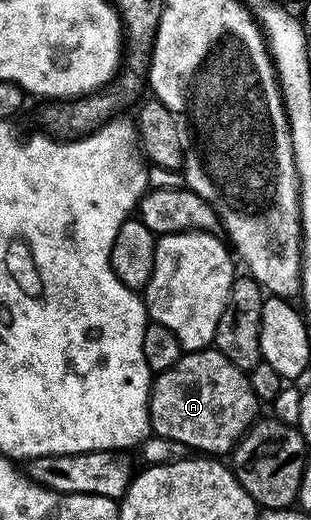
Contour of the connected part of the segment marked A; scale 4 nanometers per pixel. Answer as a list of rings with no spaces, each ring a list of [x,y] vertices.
[[[209,346],[199,352],[184,352],[174,366],[159,373],[153,379],[148,394],[148,422],[151,431],[163,440],[173,440],[183,444],[185,449],[197,448],[200,454],[231,453],[240,437],[252,427],[257,419],[258,401],[252,393],[249,377],[217,352],[215,347]]]

